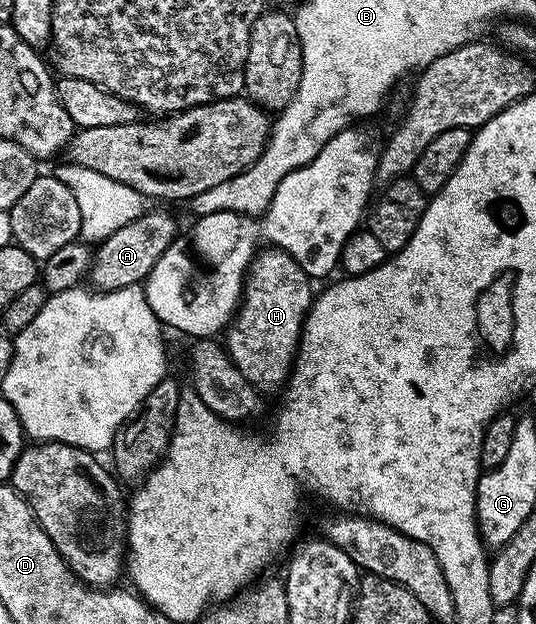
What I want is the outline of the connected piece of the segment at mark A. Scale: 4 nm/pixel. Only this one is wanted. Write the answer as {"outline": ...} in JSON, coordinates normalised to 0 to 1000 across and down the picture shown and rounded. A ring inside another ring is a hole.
{"outline":[[[276,337],[261,351],[218,367],[218,373],[183,391],[166,436],[168,458],[179,466],[196,468],[265,455],[285,425],[293,425],[300,405],[315,399],[328,380],[326,351],[315,340]]]}

